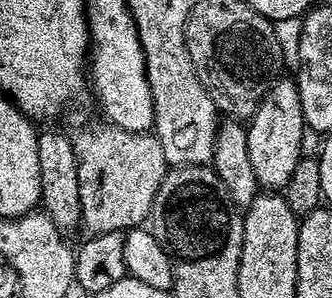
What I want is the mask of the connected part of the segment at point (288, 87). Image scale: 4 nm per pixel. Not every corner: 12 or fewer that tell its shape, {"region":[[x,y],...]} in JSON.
{"region":[[293,80],[248,122],[259,186],[285,190],[308,137]]}

